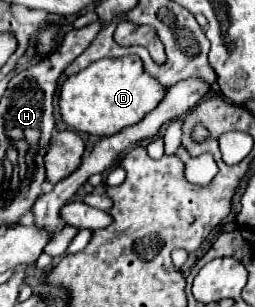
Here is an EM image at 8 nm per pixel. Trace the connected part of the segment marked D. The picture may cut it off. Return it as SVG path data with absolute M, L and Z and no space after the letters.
M126 55L122 59L100 59L78 75L68 77L60 89L58 105L62 121L70 129L96 137L110 137L142 121L146 113L158 107L164 93L166 89L144 71L140 57Z

